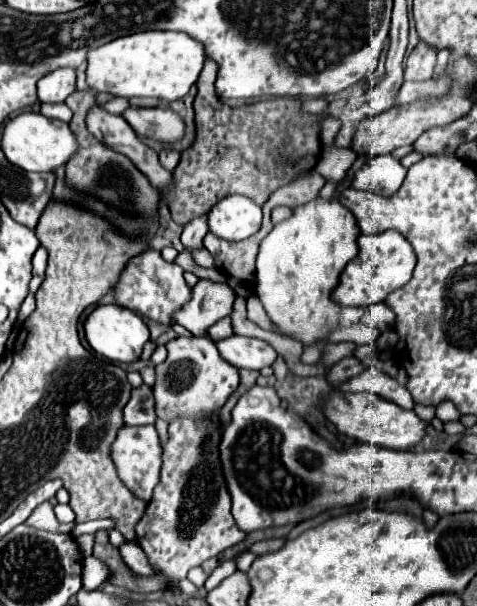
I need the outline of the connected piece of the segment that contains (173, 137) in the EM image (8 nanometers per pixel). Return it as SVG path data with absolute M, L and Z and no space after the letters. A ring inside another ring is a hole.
M129 107L123 113L123 117L139 137L149 137L163 143L175 143L185 137L183 117L169 107L153 107L153 109Z

